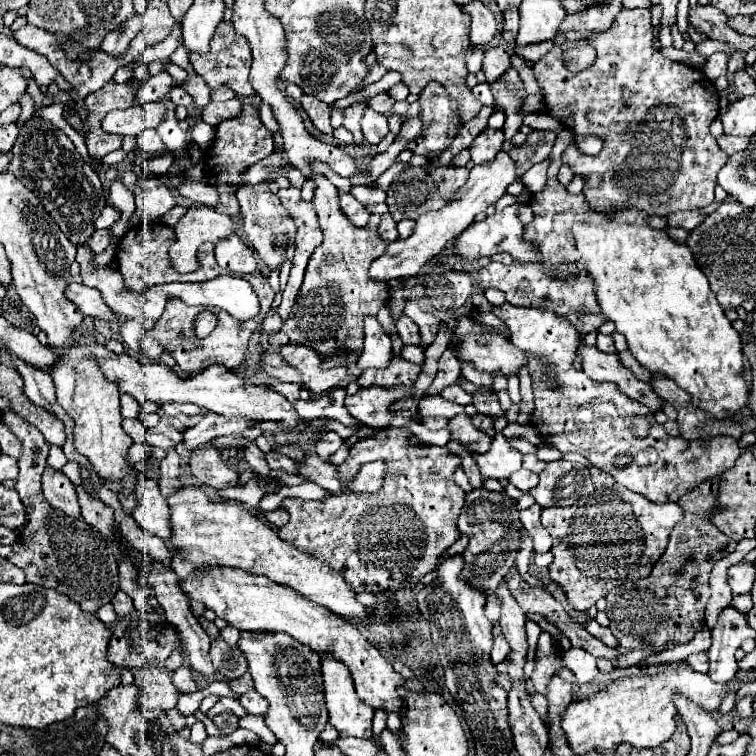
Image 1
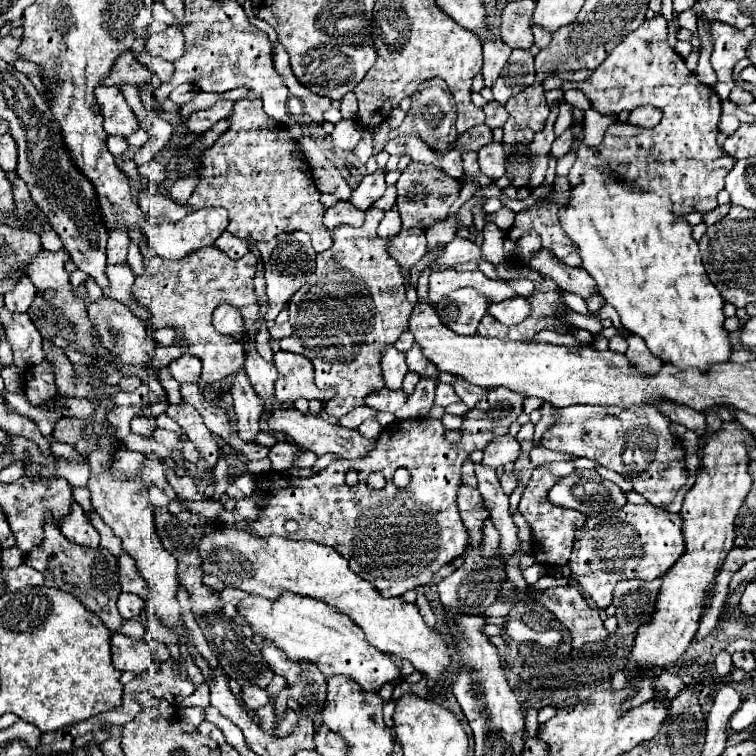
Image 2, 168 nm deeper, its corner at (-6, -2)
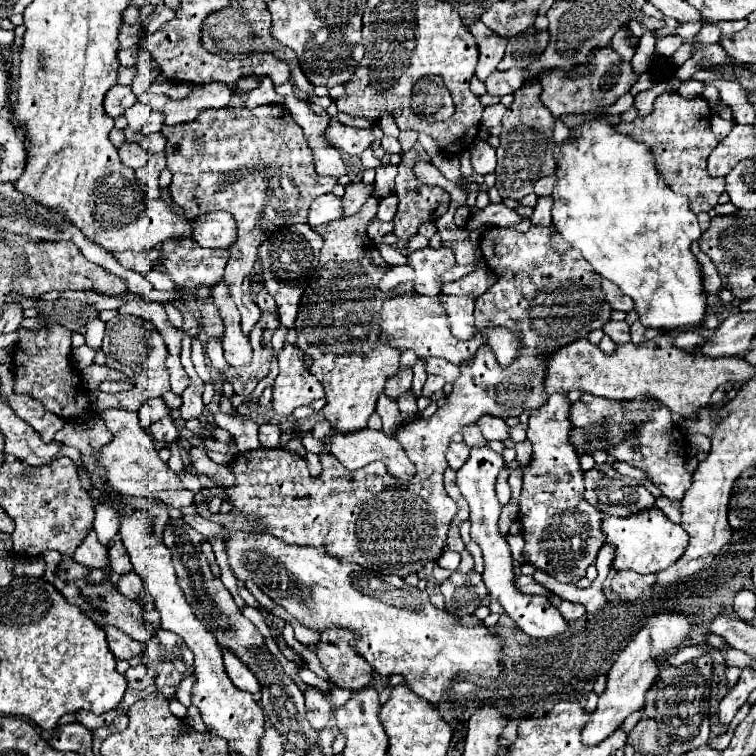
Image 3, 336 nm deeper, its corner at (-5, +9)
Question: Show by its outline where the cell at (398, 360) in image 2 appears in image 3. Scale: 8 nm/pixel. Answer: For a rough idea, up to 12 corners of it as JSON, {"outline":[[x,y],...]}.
{"outline":[[398,368],[386,380],[386,394],[396,400],[412,384],[412,368]]}

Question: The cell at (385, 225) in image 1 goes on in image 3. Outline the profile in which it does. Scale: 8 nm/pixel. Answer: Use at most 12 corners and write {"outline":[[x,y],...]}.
{"outline":[[386,196],[378,204],[378,220],[390,222],[396,216],[398,198]]}

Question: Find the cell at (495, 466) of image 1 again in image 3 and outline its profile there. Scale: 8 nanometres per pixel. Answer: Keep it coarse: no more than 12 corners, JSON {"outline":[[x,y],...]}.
{"outline":[[482,416],[478,428],[488,442],[510,440],[504,420]]}

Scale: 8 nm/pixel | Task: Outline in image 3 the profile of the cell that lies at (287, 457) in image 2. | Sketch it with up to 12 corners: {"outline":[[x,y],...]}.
{"outline":[[262,424],[262,446],[278,446],[282,430],[276,424]]}

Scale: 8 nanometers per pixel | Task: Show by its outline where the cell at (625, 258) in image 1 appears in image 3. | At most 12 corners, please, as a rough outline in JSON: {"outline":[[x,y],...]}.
{"outline":[[562,146],[552,222],[646,328],[704,326],[702,234],[652,150]]}

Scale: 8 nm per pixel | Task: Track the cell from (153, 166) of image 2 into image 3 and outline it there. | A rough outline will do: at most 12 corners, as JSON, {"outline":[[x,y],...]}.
{"outline":[[126,142],[118,148],[124,166],[138,170],[148,152],[140,144]]}

